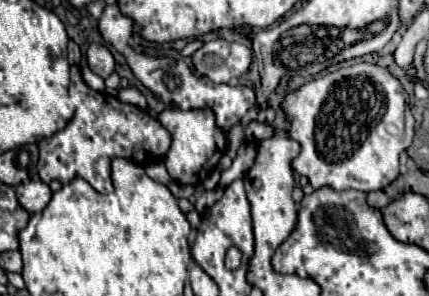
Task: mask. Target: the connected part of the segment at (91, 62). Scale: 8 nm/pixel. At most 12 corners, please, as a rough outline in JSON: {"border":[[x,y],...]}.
{"border":[[90,45],[88,67],[102,79],[114,71],[104,45]]}

